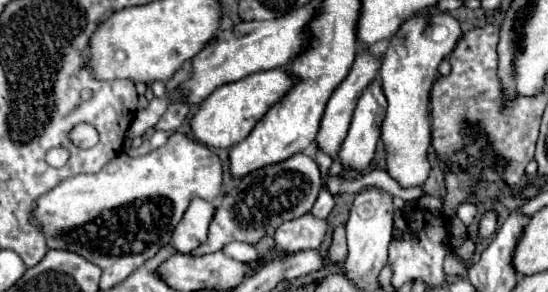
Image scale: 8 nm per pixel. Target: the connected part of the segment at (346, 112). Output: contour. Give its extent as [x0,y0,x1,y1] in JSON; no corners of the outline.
[316,51,380,175]

